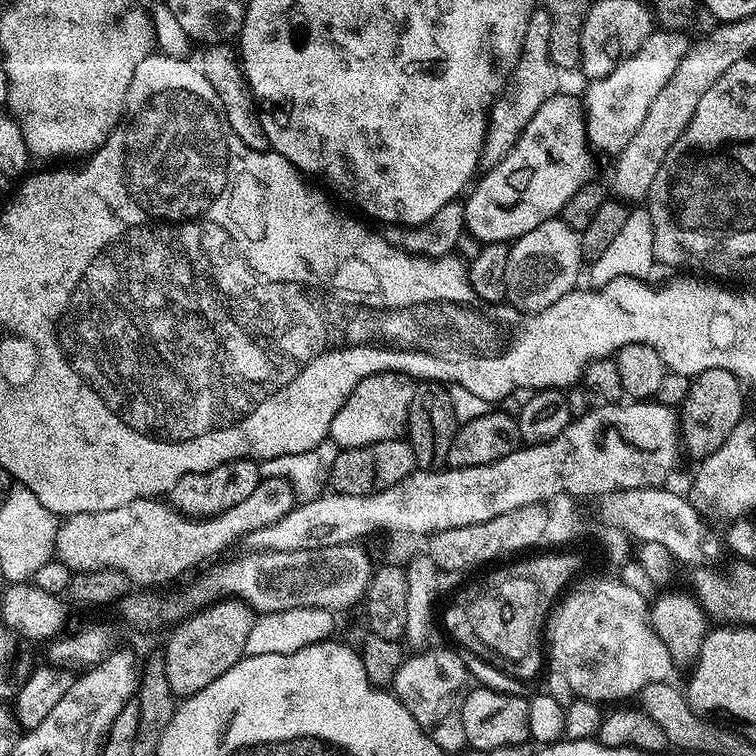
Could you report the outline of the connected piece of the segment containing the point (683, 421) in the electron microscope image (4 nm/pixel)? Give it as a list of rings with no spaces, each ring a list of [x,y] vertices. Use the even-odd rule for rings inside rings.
[[[702,370],[691,377],[684,403],[678,408],[678,440],[683,451],[685,448],[693,456],[693,461],[699,462],[714,454],[730,438],[734,426],[745,419],[743,390],[742,382],[730,370]]]

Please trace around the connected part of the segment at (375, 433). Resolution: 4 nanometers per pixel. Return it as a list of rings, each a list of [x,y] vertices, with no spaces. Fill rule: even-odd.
[[[379,372],[370,374],[350,390],[350,398],[342,402],[342,410],[334,414],[328,435],[336,448],[361,448],[374,442],[399,440],[408,427],[410,398],[414,398],[417,381],[404,372]]]

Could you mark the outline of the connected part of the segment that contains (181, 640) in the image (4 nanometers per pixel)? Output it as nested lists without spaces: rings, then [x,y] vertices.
[[[225,598],[179,621],[168,636],[168,645],[162,648],[172,693],[177,698],[198,694],[198,690],[206,690],[214,678],[222,678],[230,666],[243,660],[246,638],[250,638],[256,618],[257,613],[243,600]]]

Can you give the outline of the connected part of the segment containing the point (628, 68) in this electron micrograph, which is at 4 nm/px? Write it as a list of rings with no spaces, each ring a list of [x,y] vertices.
[[[654,30],[646,38],[646,42],[642,42],[640,49],[632,56],[624,57],[614,71],[606,74],[606,78],[593,80],[587,85],[588,93],[582,96],[582,103],[586,111],[588,141],[595,149],[598,147],[606,152],[612,152],[611,154],[618,154],[638,130],[638,126],[642,126],[650,102],[658,98],[658,90],[662,90],[662,86],[670,82],[674,70],[678,70],[678,62],[684,57],[686,48],[685,45],[680,45],[680,36],[681,33],[676,30]]]

